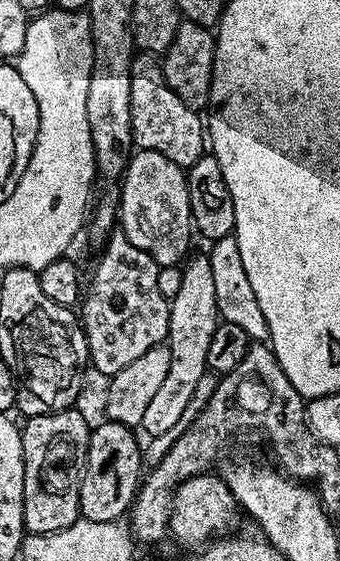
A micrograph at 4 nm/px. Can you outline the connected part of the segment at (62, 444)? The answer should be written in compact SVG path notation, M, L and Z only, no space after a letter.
M79 408L58 410L52 414L42 414L27 418L21 426L23 436L23 467L25 484L23 485L23 529L27 534L48 534L61 532L69 524L80 521L79 493L83 469L87 463L87 449L91 439L92 427L87 426L87 418Z

